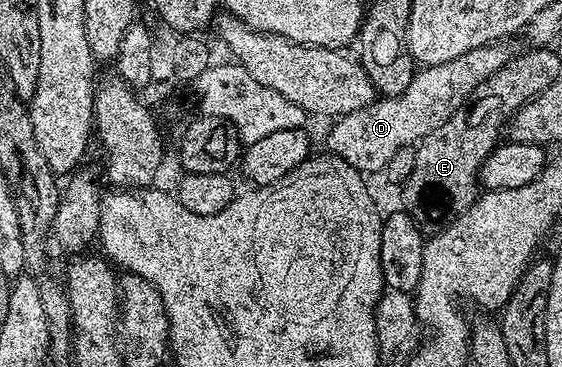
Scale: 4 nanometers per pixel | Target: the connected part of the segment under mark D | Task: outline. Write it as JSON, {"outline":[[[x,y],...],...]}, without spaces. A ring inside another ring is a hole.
{"outline":[[[496,43],[480,47],[479,49],[471,49],[468,53],[463,53],[460,57],[455,57],[452,61],[445,61],[442,65],[424,66],[420,68],[413,76],[413,79],[404,90],[403,94],[376,98],[374,102],[365,108],[355,110],[349,114],[340,116],[331,126],[327,135],[329,139],[328,150],[347,161],[357,171],[362,174],[371,175],[371,173],[379,174],[386,170],[391,161],[391,157],[399,149],[419,143],[429,132],[433,132],[443,121],[447,121],[461,107],[472,98],[473,91],[491,77],[495,70],[502,68],[503,65],[511,58],[504,44]]]}

